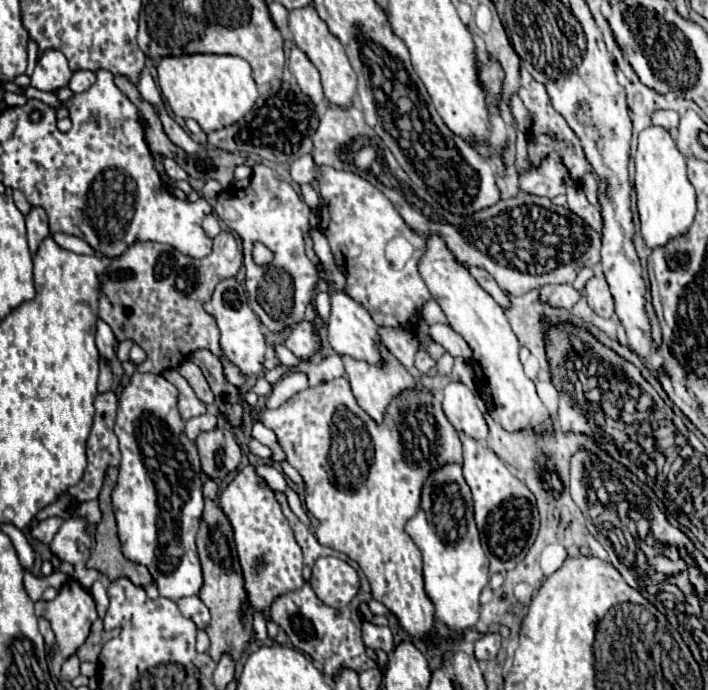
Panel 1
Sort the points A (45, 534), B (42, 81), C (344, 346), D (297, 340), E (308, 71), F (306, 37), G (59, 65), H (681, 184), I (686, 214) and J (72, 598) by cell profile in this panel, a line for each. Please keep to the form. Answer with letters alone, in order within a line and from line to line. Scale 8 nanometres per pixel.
A
B G
C
D
E
F
H I
J

